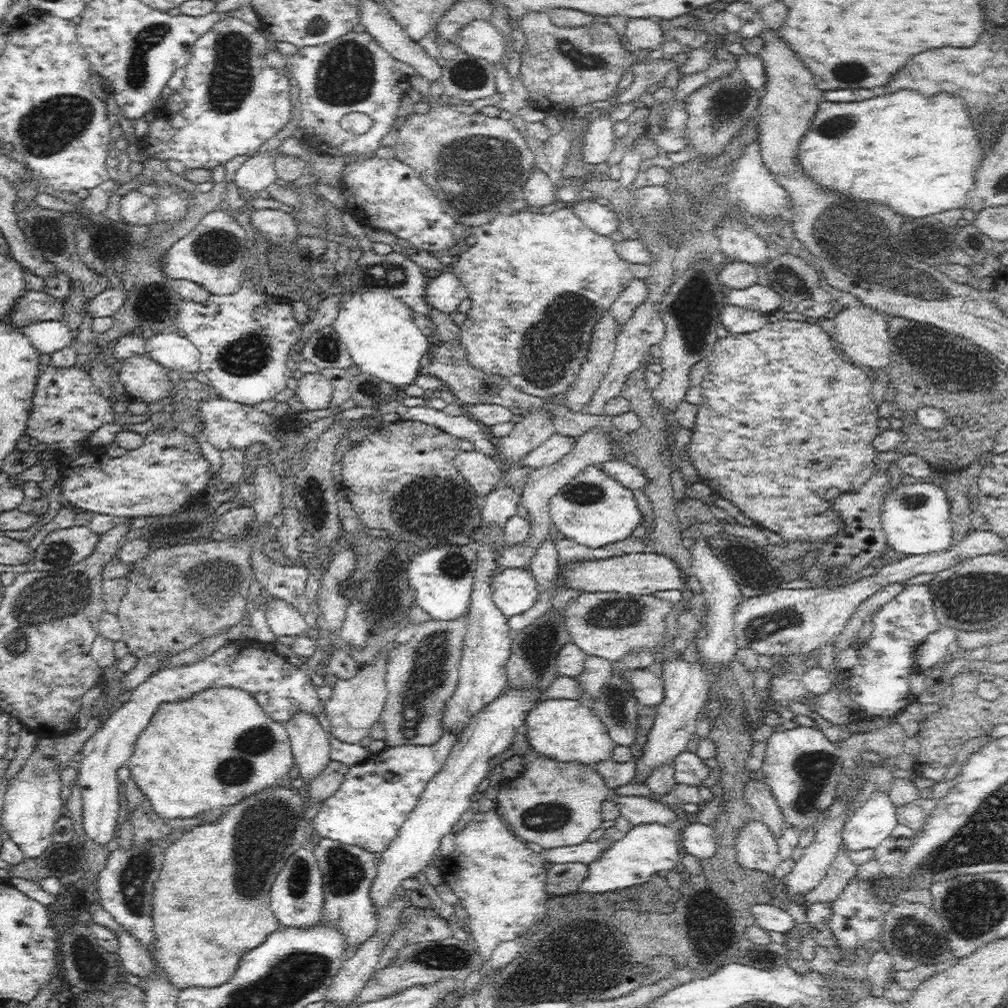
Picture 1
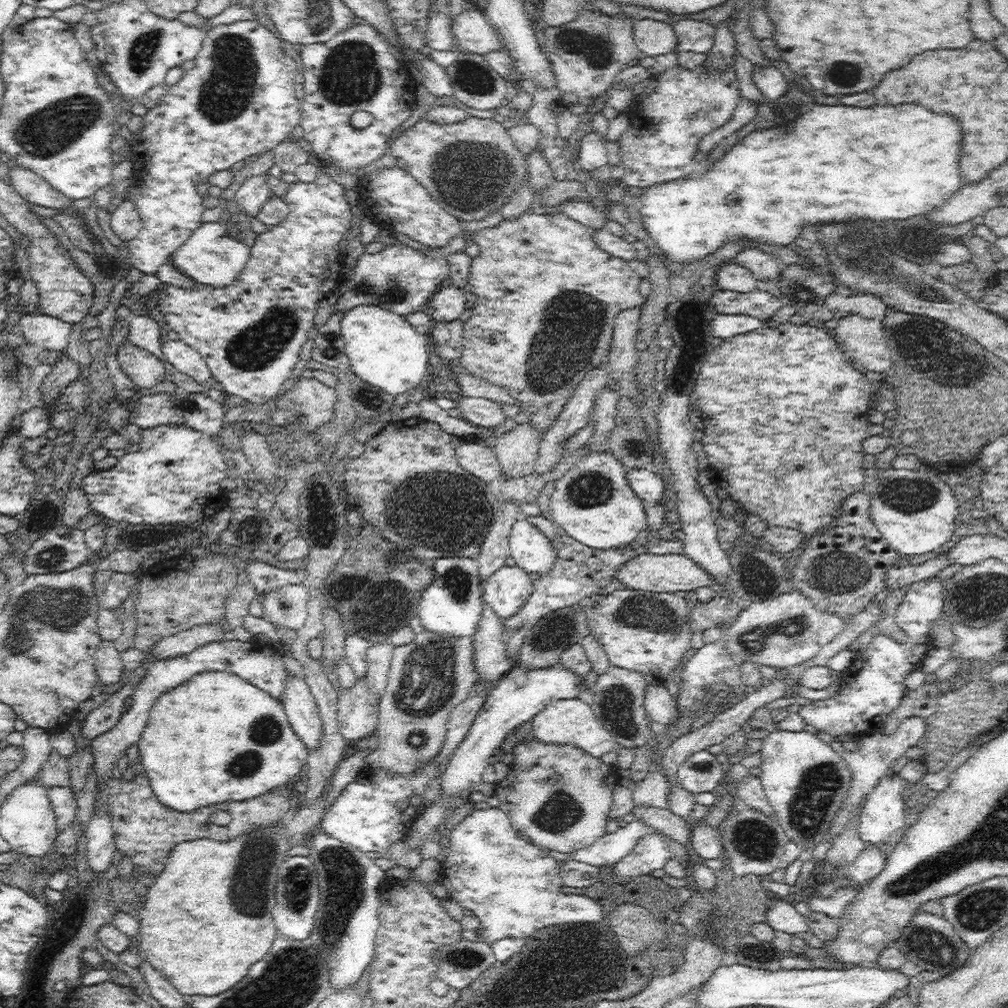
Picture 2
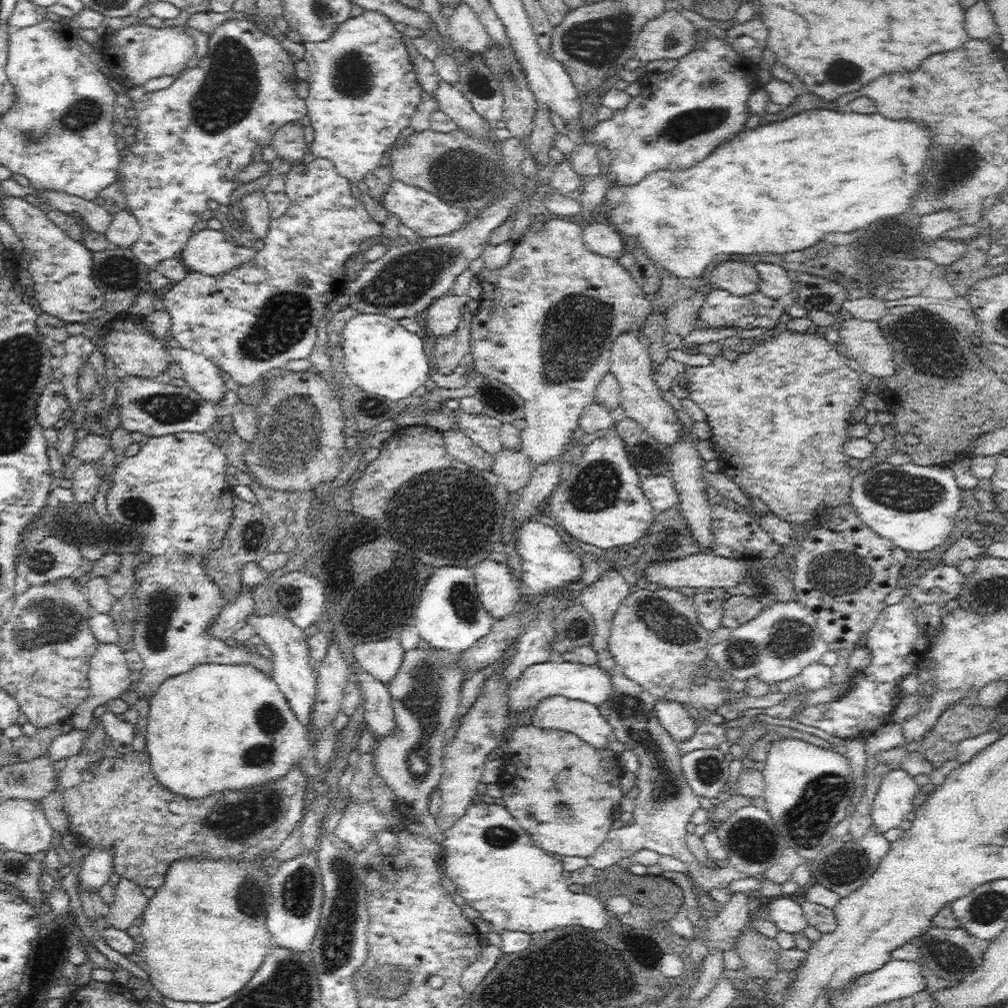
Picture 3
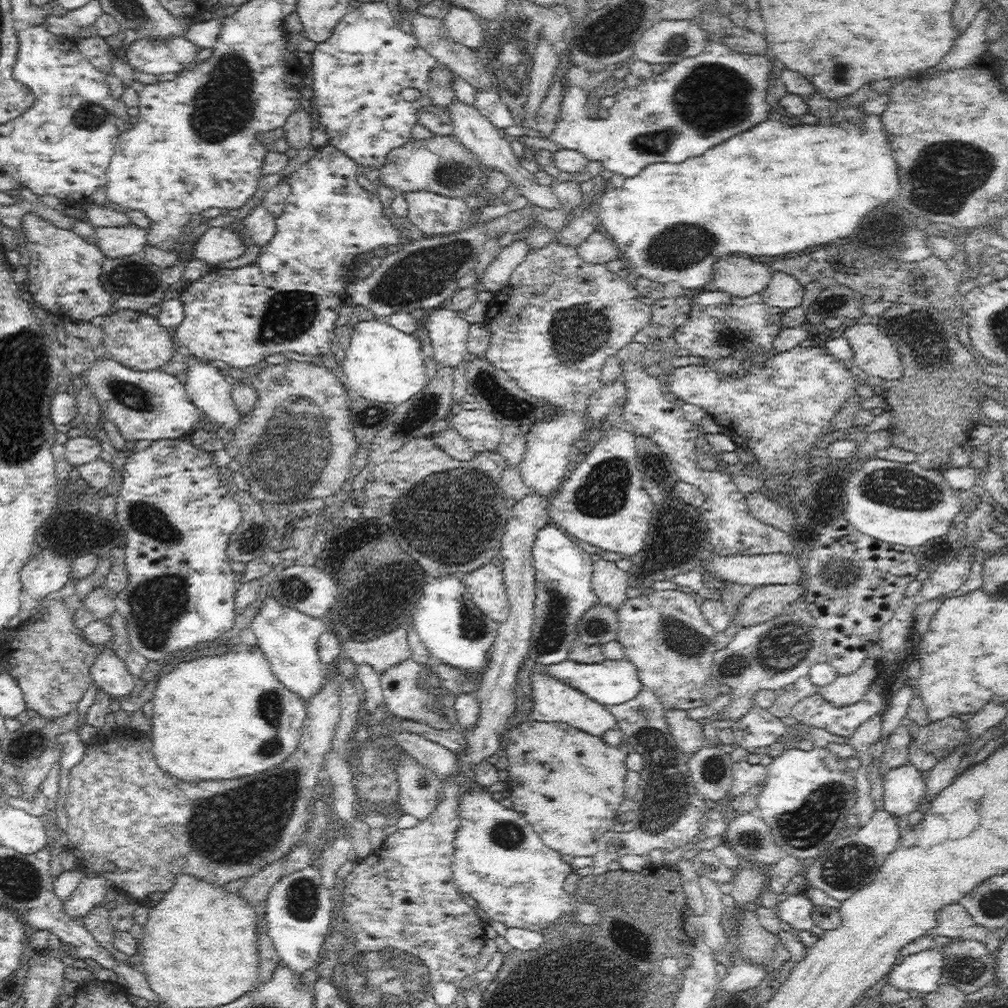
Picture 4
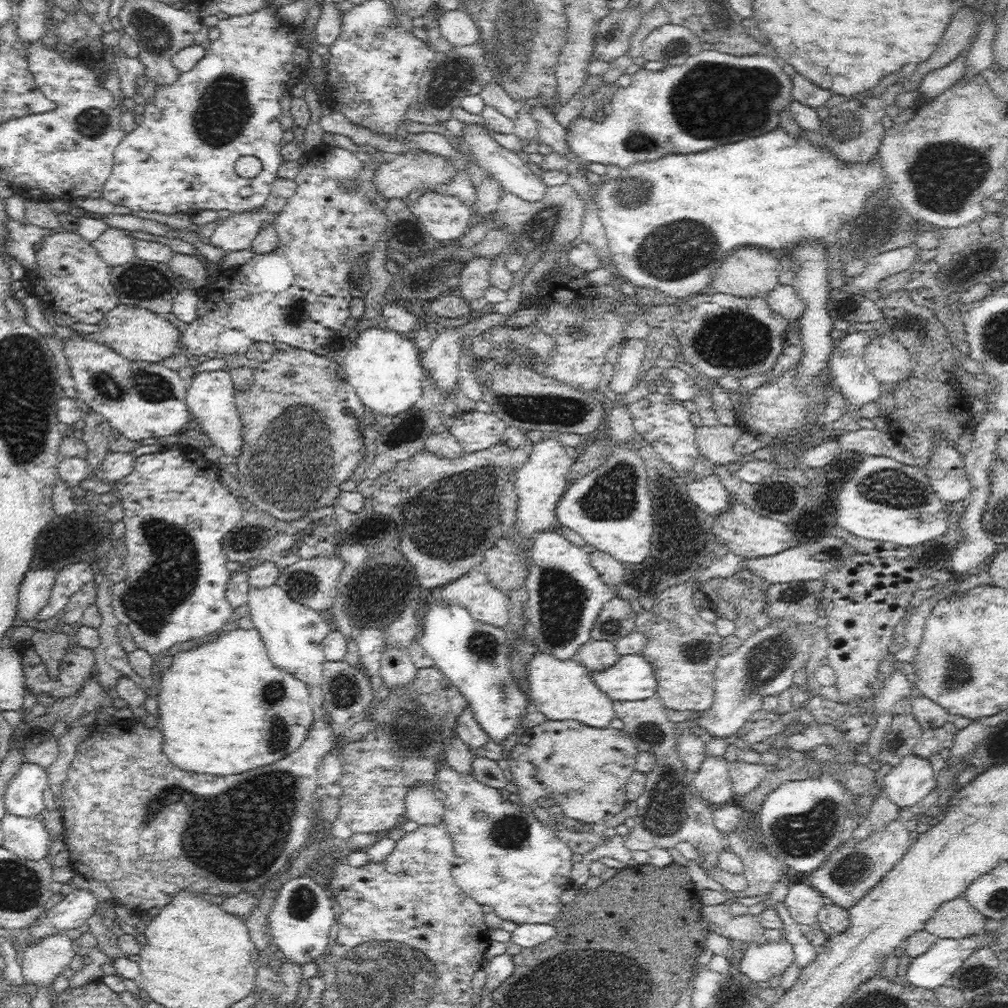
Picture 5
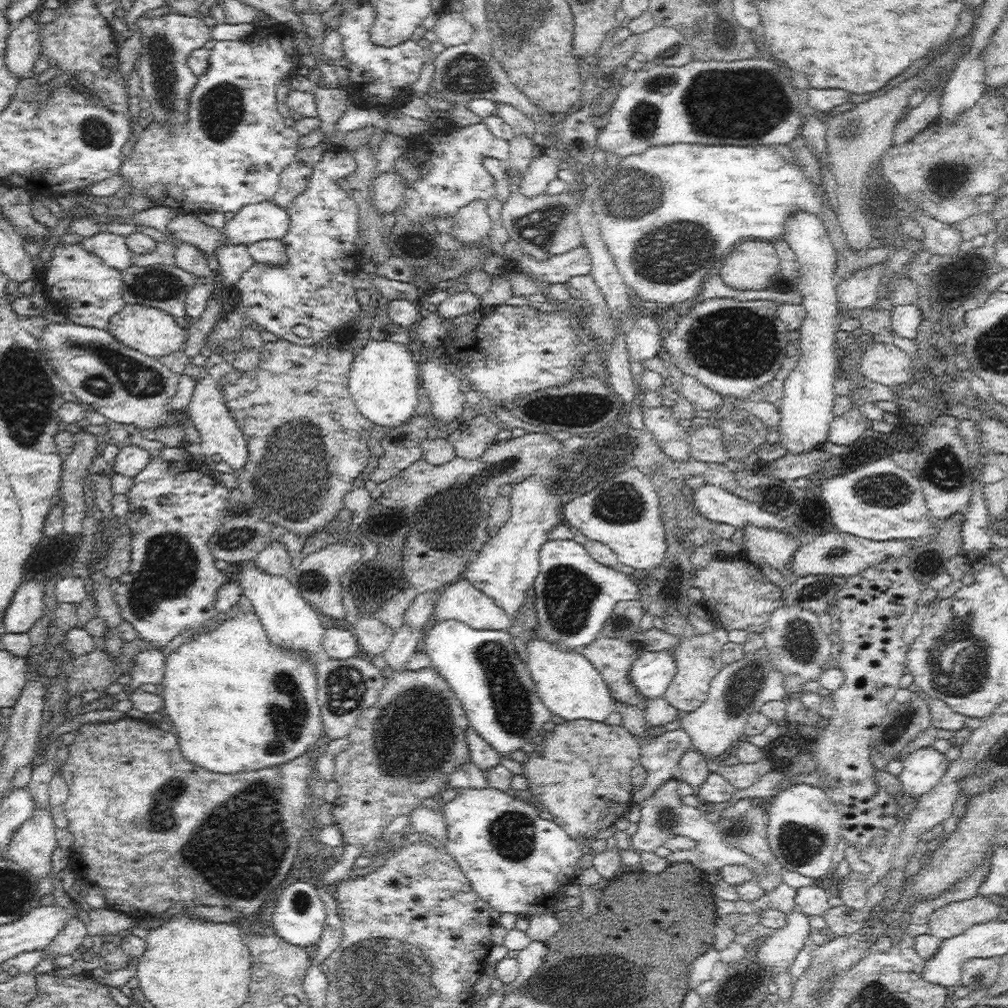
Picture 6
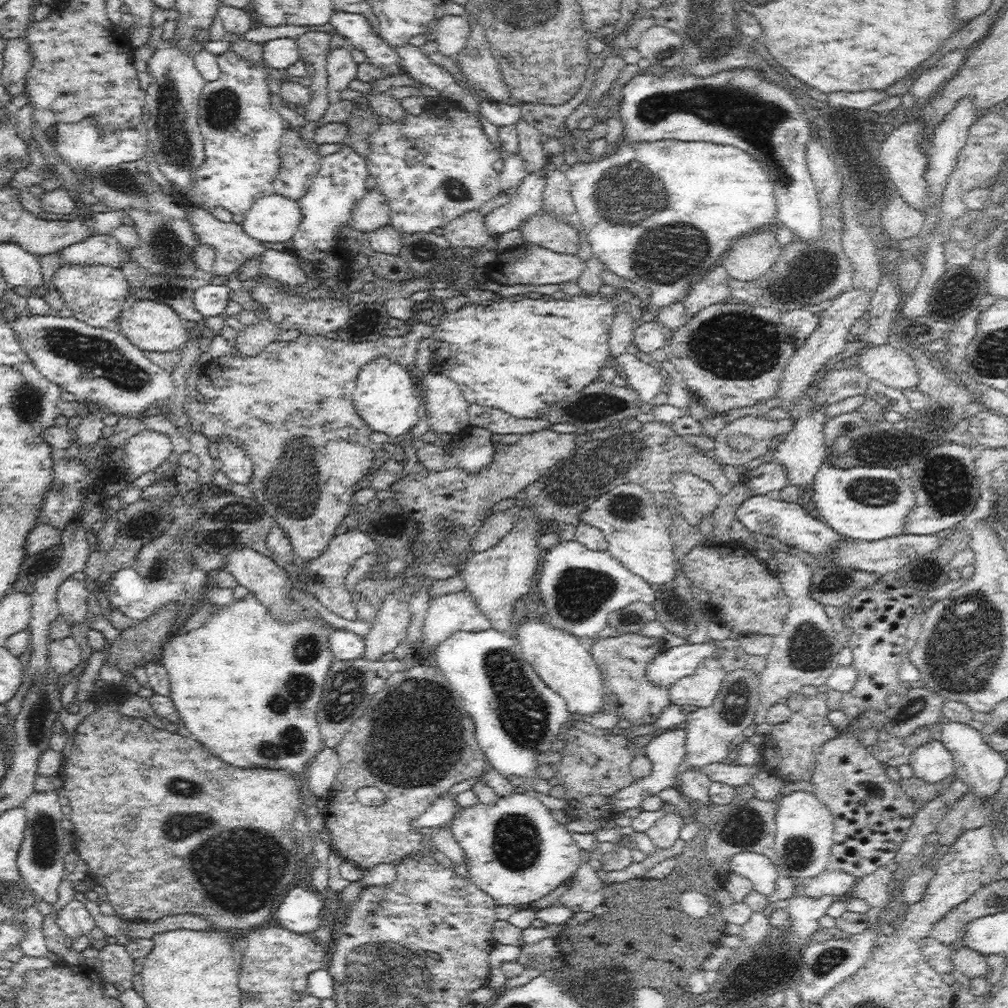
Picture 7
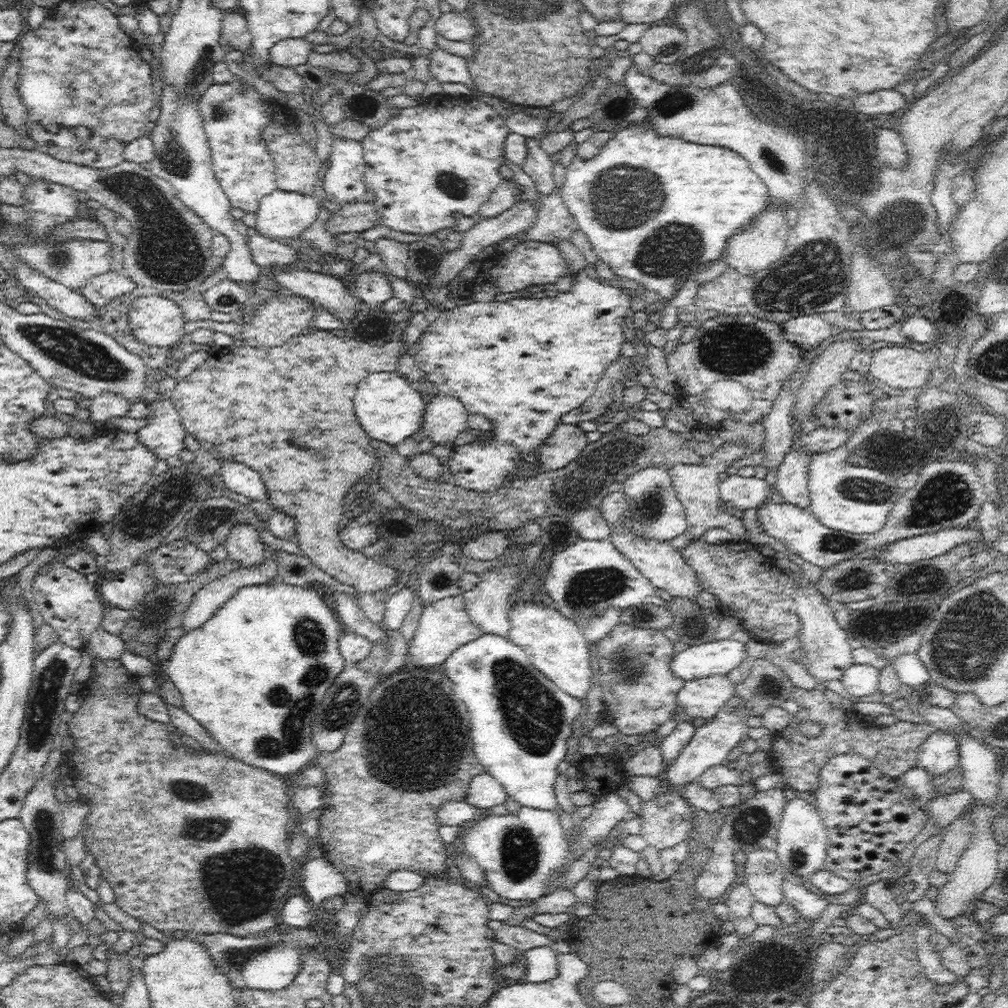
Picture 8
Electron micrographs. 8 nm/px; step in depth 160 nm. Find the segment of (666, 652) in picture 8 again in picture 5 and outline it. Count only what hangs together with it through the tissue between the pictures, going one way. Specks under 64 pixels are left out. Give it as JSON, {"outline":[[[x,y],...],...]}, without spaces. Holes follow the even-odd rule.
{"outline":[[[590,639],[577,650],[575,658],[588,670],[606,670],[621,657],[615,644],[615,641]]]}

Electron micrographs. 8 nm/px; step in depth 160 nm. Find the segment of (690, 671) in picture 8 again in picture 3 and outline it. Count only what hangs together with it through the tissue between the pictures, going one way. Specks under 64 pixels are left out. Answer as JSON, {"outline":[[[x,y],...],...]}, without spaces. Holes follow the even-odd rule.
{"outline":[[[552,661],[541,662],[529,666],[508,686],[508,714],[524,710],[528,706],[538,706],[538,703],[546,697],[562,695],[572,700],[580,699],[590,704],[602,704],[612,694],[612,681],[610,672],[598,667],[598,665],[583,665],[575,662],[556,663]]]}

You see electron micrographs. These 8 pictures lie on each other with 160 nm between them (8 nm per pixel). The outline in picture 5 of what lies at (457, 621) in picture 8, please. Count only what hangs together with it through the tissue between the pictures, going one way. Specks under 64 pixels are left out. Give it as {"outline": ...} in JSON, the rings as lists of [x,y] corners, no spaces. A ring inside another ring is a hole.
{"outline":[[[474,567],[464,576],[443,585],[437,593],[442,603],[446,601],[466,608],[474,620],[503,629],[510,620],[508,595],[488,580],[482,567]]]}

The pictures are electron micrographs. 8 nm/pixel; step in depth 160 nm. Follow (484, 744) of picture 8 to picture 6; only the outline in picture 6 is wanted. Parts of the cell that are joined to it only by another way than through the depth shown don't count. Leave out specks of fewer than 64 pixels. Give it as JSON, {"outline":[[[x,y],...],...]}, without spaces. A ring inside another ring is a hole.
{"outline":[[[444,620],[444,622],[437,621],[434,626],[425,630],[421,644],[421,649],[430,657],[431,666],[446,679],[449,687],[460,699],[470,727],[504,758],[512,752],[521,750],[528,742],[536,743],[537,739],[545,733],[544,724],[552,718],[553,714],[538,696],[536,683],[525,663],[516,654],[512,636],[508,632],[474,630],[459,620]]]}

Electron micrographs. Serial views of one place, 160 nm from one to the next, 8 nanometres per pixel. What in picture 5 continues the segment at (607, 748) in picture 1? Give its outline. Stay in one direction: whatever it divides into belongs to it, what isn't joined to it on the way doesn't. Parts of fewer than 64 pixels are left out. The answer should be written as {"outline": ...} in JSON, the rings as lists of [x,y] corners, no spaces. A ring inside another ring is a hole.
{"outline":[[[537,652],[527,666],[527,674],[532,709],[542,712],[550,720],[572,719],[601,729],[617,718],[613,700],[596,686],[588,675],[588,669],[576,658],[562,660],[554,655]]]}

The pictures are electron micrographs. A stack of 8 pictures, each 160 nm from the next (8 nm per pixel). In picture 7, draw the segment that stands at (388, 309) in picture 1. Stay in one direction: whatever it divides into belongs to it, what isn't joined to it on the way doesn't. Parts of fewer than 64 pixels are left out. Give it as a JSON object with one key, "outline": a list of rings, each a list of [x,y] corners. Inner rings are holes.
{"outline":[[[387,356],[374,358],[372,362],[362,366],[356,378],[353,392],[353,405],[360,418],[374,432],[384,432],[394,438],[406,435],[419,420],[419,412],[423,408],[423,399],[416,392],[416,384],[406,368],[402,368],[395,360]]]}

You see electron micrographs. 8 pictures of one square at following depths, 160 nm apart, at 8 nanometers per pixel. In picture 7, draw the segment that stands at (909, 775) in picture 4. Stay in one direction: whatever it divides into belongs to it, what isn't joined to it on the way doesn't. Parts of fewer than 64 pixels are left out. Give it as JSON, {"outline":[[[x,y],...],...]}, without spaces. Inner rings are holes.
{"outline":[[[931,740],[916,748],[909,759],[914,776],[927,783],[946,784],[955,774],[953,757],[941,740]]]}

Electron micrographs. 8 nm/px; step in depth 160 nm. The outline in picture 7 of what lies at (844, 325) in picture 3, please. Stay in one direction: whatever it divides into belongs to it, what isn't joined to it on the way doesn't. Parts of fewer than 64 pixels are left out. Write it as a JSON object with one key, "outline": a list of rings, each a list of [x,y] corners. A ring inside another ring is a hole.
{"outline":[[[888,342],[864,348],[854,360],[870,378],[884,382],[886,386],[909,389],[919,384],[912,357],[907,351],[892,347]]]}

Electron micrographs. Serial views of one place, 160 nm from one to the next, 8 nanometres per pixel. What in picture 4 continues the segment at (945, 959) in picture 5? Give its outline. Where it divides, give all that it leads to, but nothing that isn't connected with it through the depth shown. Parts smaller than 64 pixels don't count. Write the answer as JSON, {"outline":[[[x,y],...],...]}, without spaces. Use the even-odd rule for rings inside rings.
{"outline":[[[936,948],[910,954],[888,974],[892,986],[911,994],[928,994],[938,988],[945,966],[943,950]]]}

